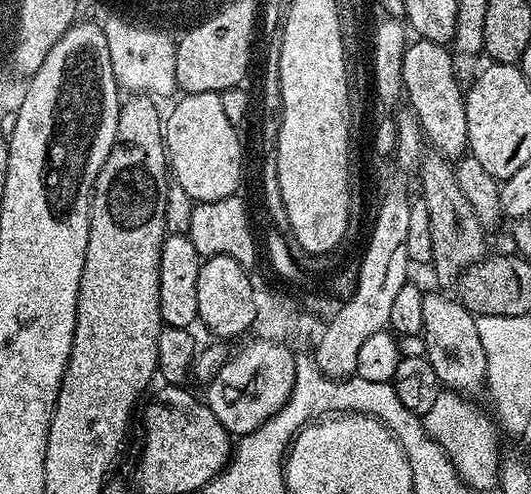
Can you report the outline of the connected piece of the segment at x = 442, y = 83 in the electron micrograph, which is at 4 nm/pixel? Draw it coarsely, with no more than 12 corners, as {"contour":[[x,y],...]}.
{"contour":[[408,42],[403,89],[426,142],[468,154],[467,105],[453,55]]}

